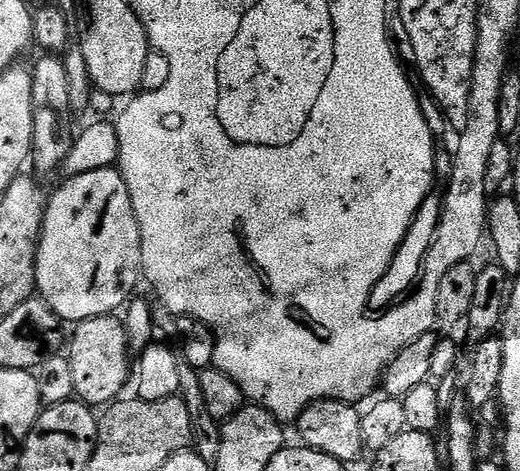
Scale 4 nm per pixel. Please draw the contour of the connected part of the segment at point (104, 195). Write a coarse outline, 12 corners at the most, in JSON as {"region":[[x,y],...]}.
{"region":[[119,169],[51,191],[36,290],[65,323],[115,315],[142,282]]}

